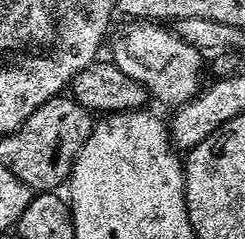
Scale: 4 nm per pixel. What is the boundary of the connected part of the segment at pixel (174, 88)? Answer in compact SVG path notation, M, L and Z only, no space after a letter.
M134 21L114 43L112 61L132 81L140 81L151 96L154 95L170 109L177 109L199 94L202 83L203 52L188 45L173 30L149 21Z

